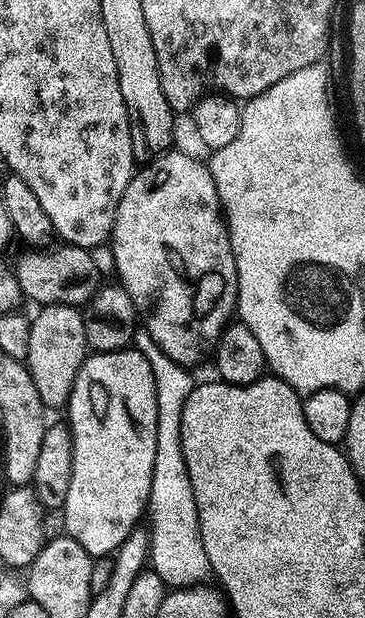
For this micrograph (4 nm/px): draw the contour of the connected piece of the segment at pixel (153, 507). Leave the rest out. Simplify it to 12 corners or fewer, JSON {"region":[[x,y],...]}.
{"region":[[139,327],[130,344],[153,371],[149,561],[168,587],[209,566],[181,447],[196,378]]}

